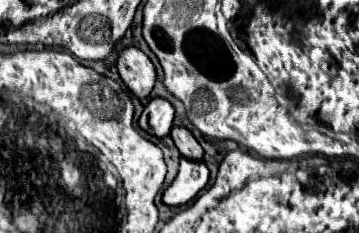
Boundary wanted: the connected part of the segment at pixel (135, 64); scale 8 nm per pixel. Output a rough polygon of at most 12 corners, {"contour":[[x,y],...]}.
{"contour":[[136,47],[118,57],[124,85],[146,99],[156,83],[152,61]]}

